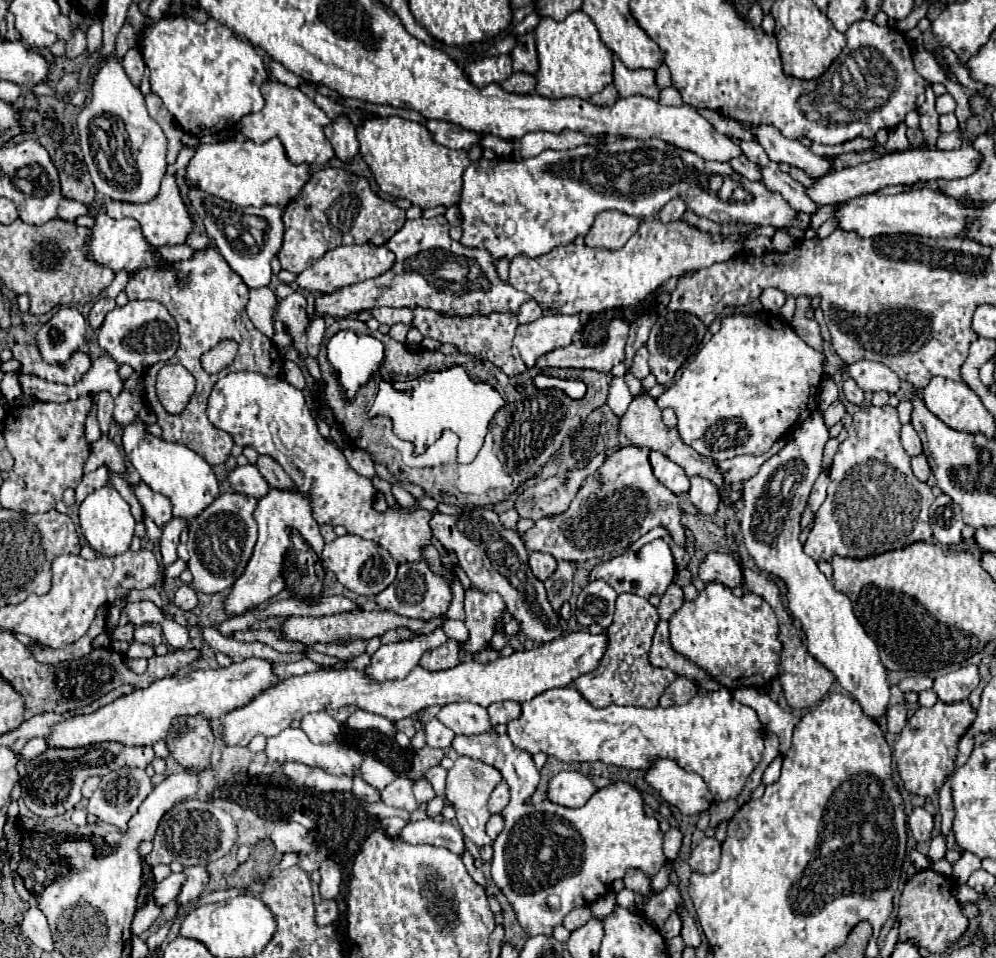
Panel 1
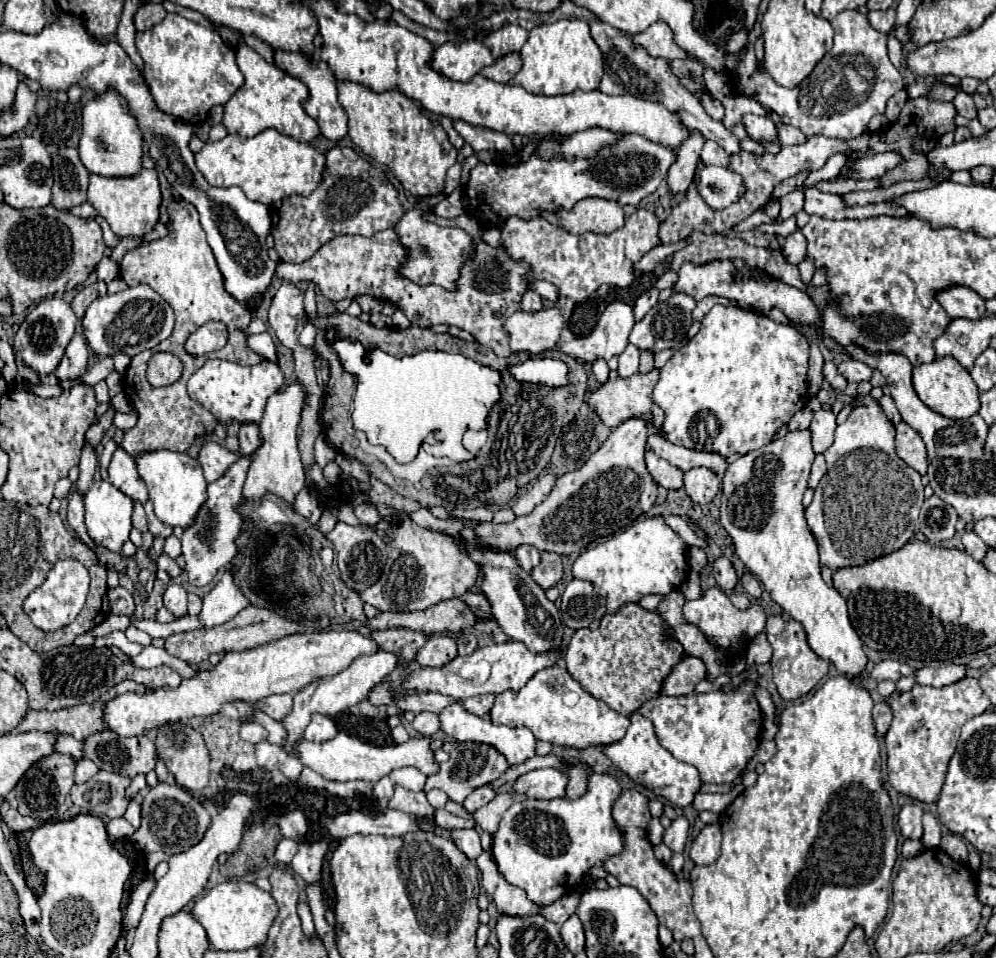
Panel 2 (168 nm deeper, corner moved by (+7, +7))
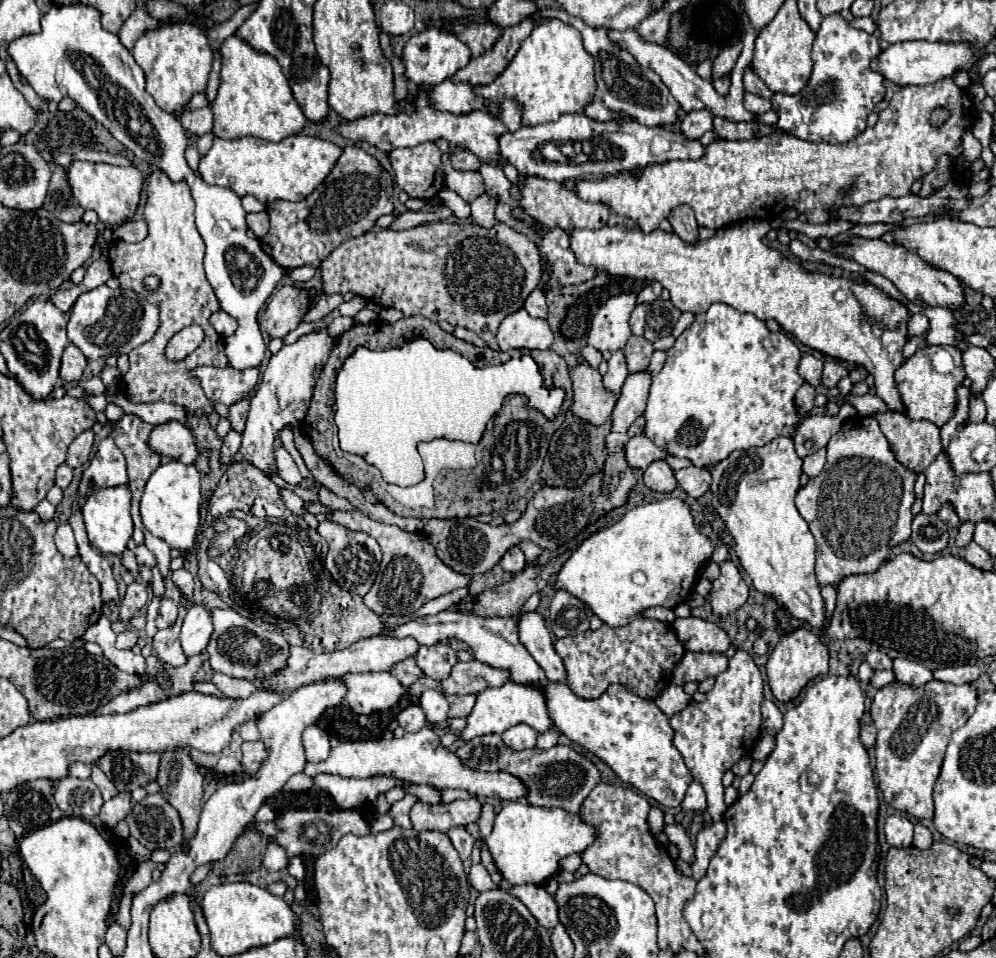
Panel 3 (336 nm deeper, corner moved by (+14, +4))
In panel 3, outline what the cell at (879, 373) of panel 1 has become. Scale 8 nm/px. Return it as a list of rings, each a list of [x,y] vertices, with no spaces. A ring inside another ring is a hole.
[[[826,362],[824,364],[824,370],[822,370],[822,382],[820,384],[826,386],[826,388],[832,388],[846,374],[848,374],[848,370],[844,366],[840,366],[838,362]]]

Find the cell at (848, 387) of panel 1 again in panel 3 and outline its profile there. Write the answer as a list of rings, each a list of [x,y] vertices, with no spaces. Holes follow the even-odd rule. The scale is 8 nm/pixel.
[[[802,354],[800,364],[798,364],[798,374],[812,386],[820,384],[820,374],[822,374],[822,366],[824,362],[814,358],[812,354]]]

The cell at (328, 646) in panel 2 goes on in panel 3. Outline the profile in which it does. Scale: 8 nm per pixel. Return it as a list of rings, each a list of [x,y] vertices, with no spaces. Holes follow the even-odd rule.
[[[370,636],[364,640],[358,640],[354,644],[350,644],[344,650],[334,650],[334,652],[326,652],[326,654],[316,654],[308,648],[298,648],[292,646],[290,648],[290,658],[288,658],[288,666],[280,672],[276,672],[274,678],[270,680],[262,680],[260,688],[268,688],[268,690],[276,690],[276,692],[294,692],[296,688],[304,686],[304,684],[312,684],[318,680],[326,680],[326,678],[338,678],[344,676],[348,672],[390,672],[398,662],[416,656],[420,644],[412,638],[390,638],[390,636]]]

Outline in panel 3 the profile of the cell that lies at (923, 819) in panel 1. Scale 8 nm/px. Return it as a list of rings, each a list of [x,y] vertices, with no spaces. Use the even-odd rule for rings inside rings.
[[[888,816],[884,822],[886,842],[894,848],[910,848],[912,846],[912,830],[914,824],[908,816]]]

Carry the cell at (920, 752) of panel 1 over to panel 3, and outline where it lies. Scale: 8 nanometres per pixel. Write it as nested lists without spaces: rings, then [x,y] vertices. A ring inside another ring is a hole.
[[[932,680],[920,688],[892,682],[880,688],[872,700],[870,714],[878,730],[876,738],[876,774],[884,800],[918,820],[932,820],[932,788],[940,774],[950,734],[964,726],[976,710],[978,694],[972,684],[944,684]]]

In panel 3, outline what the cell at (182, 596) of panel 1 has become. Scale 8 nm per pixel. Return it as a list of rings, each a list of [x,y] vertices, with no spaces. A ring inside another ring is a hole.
[[[162,598],[162,604],[160,604],[160,610],[158,610],[158,618],[156,618],[156,626],[158,628],[170,628],[174,626],[178,618],[178,606],[174,600],[168,600],[168,598]]]

